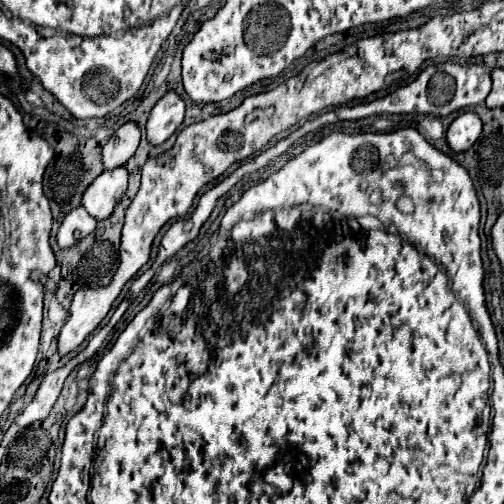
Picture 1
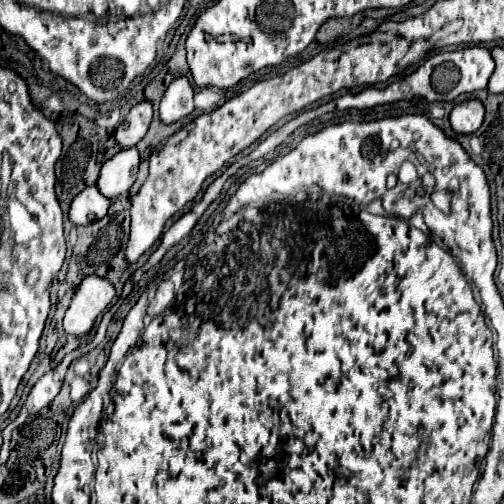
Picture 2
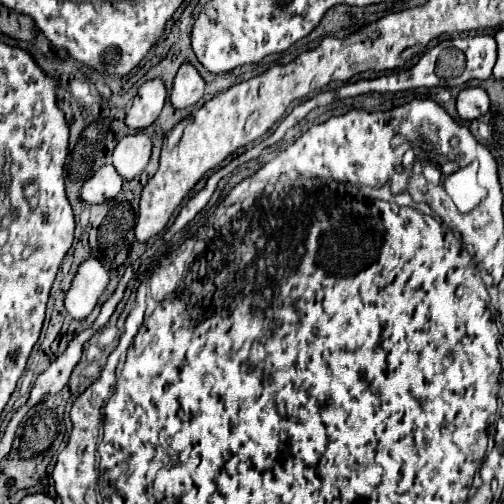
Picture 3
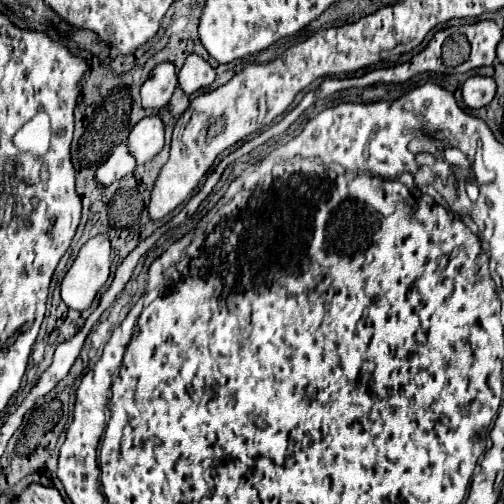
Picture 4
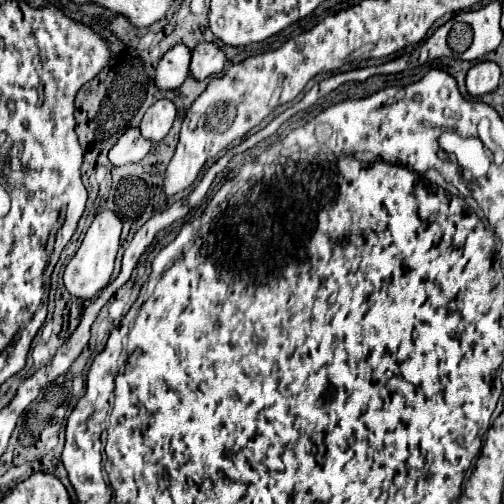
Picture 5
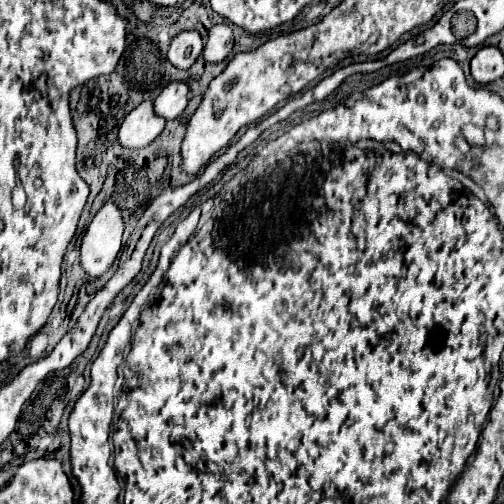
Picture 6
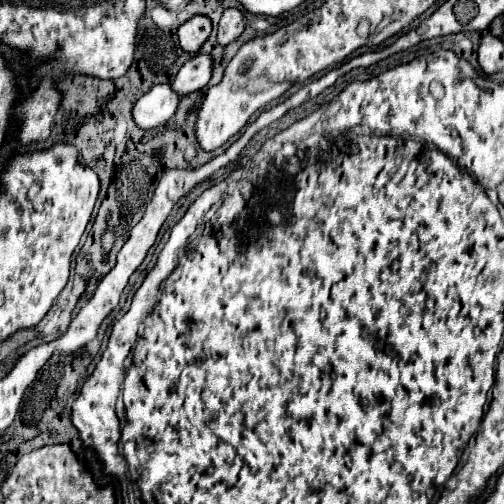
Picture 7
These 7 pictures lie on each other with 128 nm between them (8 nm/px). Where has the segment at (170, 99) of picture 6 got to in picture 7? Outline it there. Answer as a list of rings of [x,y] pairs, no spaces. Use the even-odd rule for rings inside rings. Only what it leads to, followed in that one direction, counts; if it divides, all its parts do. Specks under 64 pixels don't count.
[[[194,54],[172,80],[172,88],[186,96],[208,84],[212,76],[212,54]]]

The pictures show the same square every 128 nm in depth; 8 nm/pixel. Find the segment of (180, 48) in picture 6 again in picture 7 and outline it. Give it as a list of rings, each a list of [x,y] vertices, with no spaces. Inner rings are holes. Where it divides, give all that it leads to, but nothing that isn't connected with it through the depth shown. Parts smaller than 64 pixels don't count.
[[[196,14],[190,20],[186,20],[180,28],[178,28],[178,36],[180,36],[180,46],[190,52],[196,54],[200,50],[200,46],[206,42],[206,38],[212,32],[212,22],[208,16],[204,14]]]

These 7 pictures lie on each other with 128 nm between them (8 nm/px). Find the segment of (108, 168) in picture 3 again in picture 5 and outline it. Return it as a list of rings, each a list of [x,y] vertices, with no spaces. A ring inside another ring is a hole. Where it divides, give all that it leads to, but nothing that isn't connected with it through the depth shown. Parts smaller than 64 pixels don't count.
[[[128,128],[118,142],[110,148],[110,162],[114,166],[124,166],[128,162],[140,162],[152,150],[152,142],[140,134],[140,128]]]

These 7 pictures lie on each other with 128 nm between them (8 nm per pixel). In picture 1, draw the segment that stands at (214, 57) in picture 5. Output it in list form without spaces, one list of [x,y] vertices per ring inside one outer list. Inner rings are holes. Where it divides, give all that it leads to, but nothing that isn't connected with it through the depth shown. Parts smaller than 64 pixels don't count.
[[[168,90],[150,112],[146,124],[146,134],[150,144],[158,146],[164,140],[168,140],[172,132],[182,124],[184,112],[186,112],[186,102],[174,90]]]

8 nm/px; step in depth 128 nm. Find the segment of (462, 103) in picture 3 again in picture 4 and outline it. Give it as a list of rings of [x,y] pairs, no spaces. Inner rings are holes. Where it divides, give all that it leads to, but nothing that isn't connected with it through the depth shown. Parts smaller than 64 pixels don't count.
[[[470,76],[462,86],[462,98],[468,108],[482,108],[492,102],[496,82],[490,76]]]

